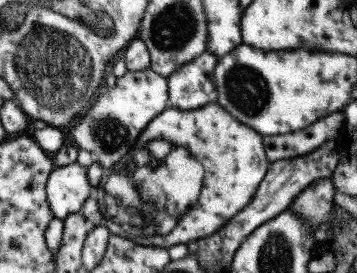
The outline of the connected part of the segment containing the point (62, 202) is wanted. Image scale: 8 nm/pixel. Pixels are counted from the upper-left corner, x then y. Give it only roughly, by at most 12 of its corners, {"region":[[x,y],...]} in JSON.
{"region":[[75,162],[49,171],[45,192],[55,218],[80,210],[94,195]]}

